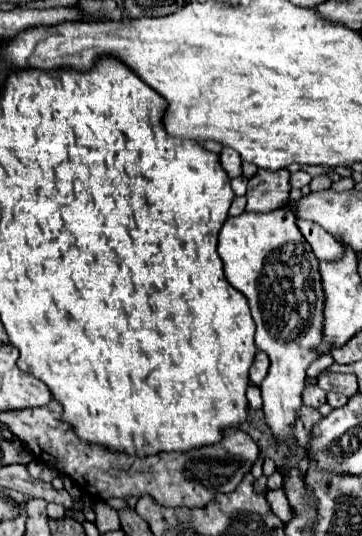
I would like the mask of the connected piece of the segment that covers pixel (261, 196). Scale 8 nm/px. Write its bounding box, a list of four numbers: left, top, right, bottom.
[246,170,290,212]

